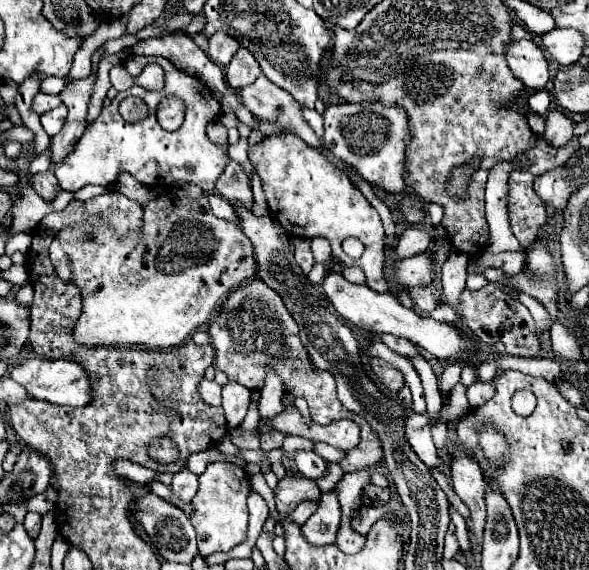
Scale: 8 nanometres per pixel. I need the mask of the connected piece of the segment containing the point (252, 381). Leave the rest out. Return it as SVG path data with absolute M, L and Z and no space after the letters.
M251 281L241 285L235 293L231 293L221 305L219 317L211 321L209 335L215 347L217 369L227 373L229 381L237 381L251 391L261 391L265 385L265 371L267 367L273 367L273 371L283 381L285 393L289 393L291 397L303 397L309 403L315 423L327 425L337 419L351 419L361 427L359 445L347 451L345 457L339 461L339 467L345 473L371 469L381 461L381 445L373 429L367 425L367 421L363 421L363 417L351 413L341 405L335 391L335 379L331 377L331 373L315 369L315 365L309 359L309 353L305 351L299 339L299 325L285 309L285 303L279 297L279 293L275 293L269 285L265 285L263 281Z

